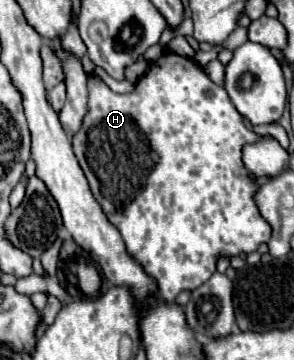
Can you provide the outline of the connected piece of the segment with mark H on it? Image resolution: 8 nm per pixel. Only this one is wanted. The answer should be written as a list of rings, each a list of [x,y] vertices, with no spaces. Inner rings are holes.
[[[164,52],[164,56],[160,56],[156,62],[150,64],[150,70],[136,82],[136,88],[132,94],[116,94],[112,92],[104,82],[100,80],[94,80],[90,78],[88,80],[88,90],[90,90],[90,100],[88,100],[88,114],[84,116],[84,122],[82,122],[82,130],[72,136],[72,146],[74,146],[74,152],[76,152],[76,158],[90,182],[90,188],[92,188],[92,194],[94,198],[100,202],[104,214],[108,216],[108,220],[120,230],[122,238],[124,238],[124,244],[126,244],[126,250],[144,266],[144,270],[158,282],[158,292],[162,294],[162,298],[166,298],[168,302],[172,302],[182,290],[194,290],[198,288],[200,284],[204,284],[214,272],[216,272],[216,258],[218,256],[238,256],[240,252],[244,254],[250,254],[254,250],[258,250],[260,244],[268,242],[270,240],[270,226],[268,222],[260,216],[252,196],[258,188],[258,184],[252,182],[252,174],[246,172],[244,164],[242,164],[242,146],[248,144],[248,142],[256,142],[260,140],[260,136],[250,130],[246,124],[244,124],[244,118],[236,112],[236,108],[232,106],[226,90],[218,84],[214,84],[206,72],[190,58],[184,58],[184,56],[178,56],[174,52]],[[210,90],[212,92],[212,98],[206,98],[204,92]]]

